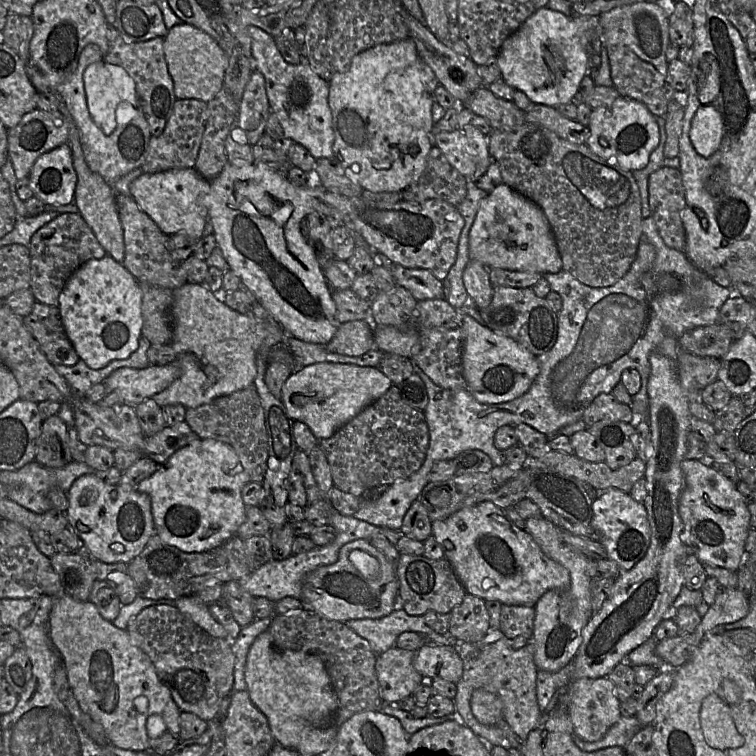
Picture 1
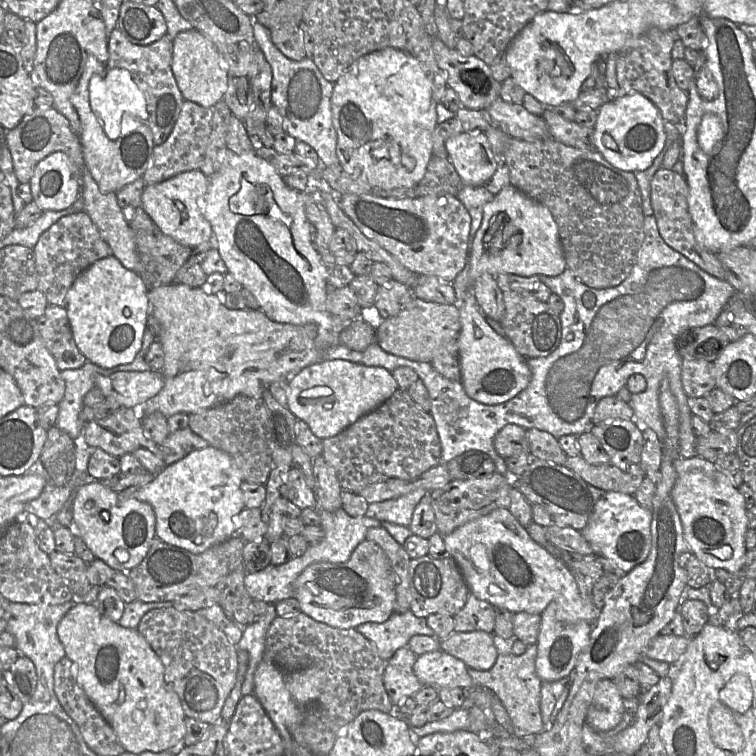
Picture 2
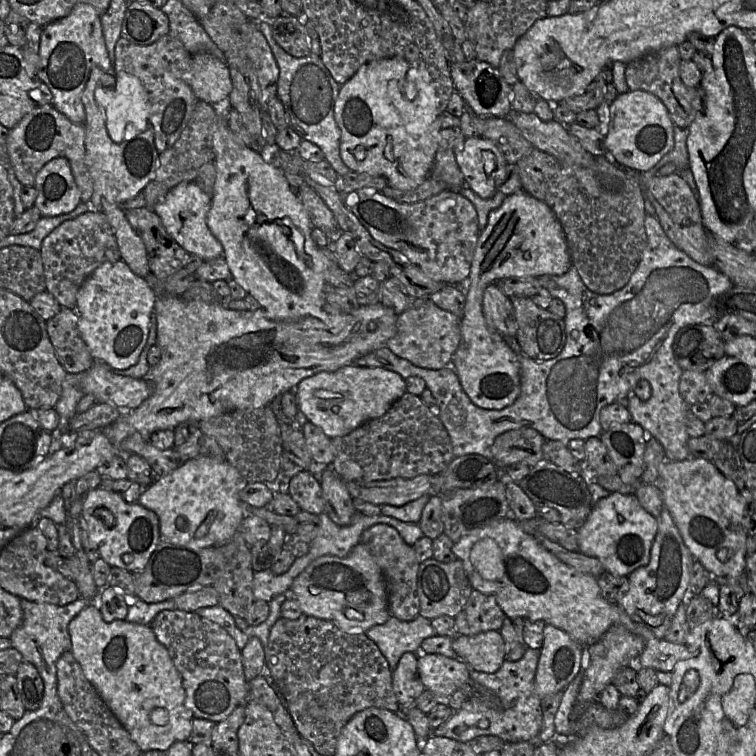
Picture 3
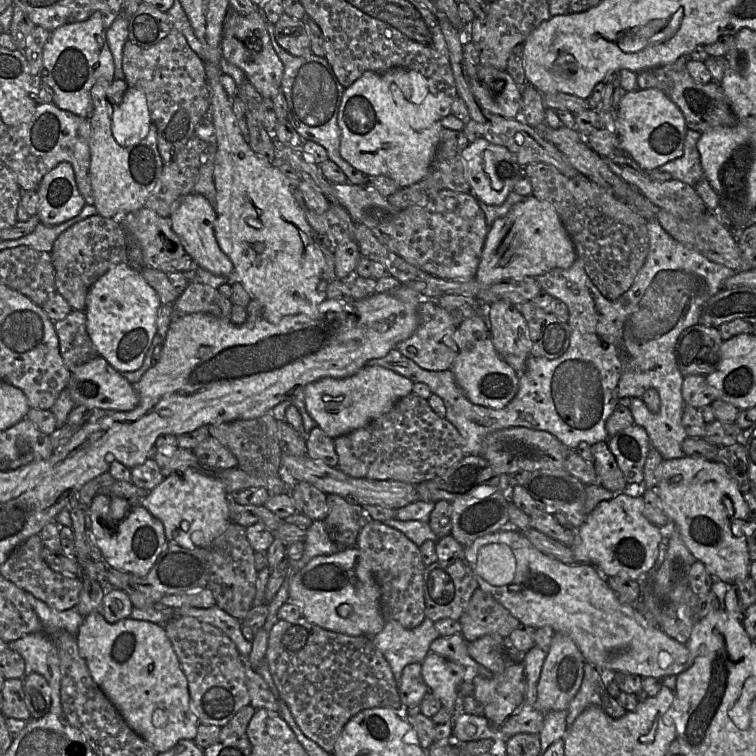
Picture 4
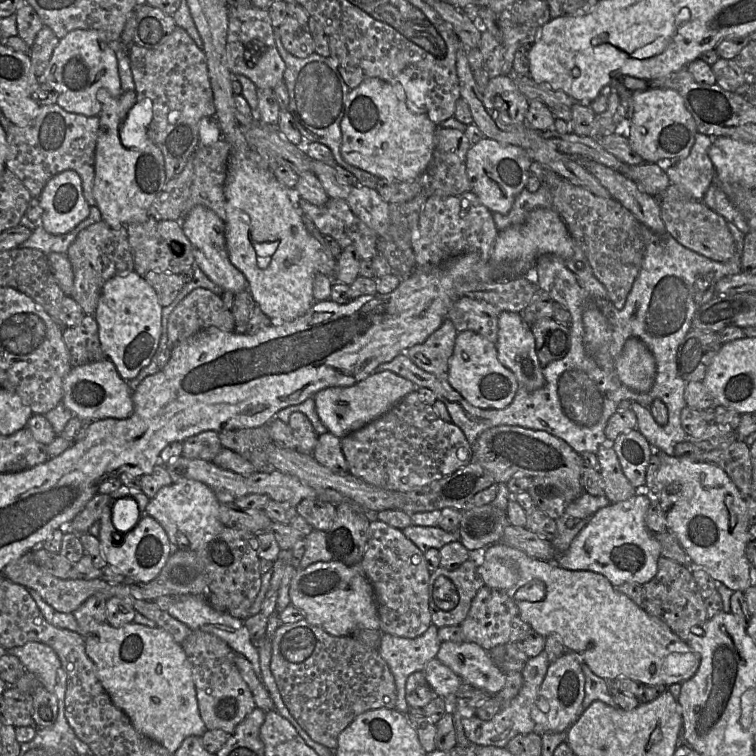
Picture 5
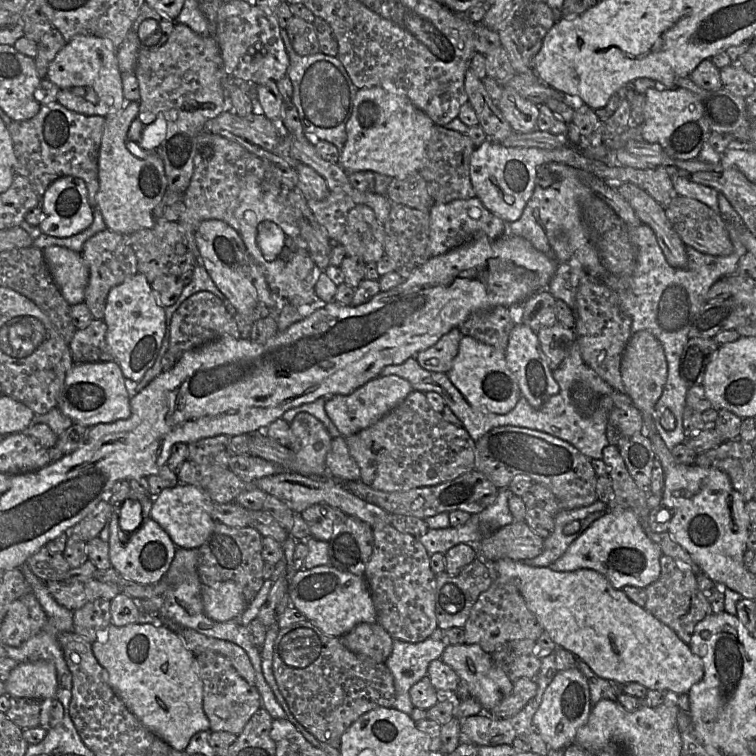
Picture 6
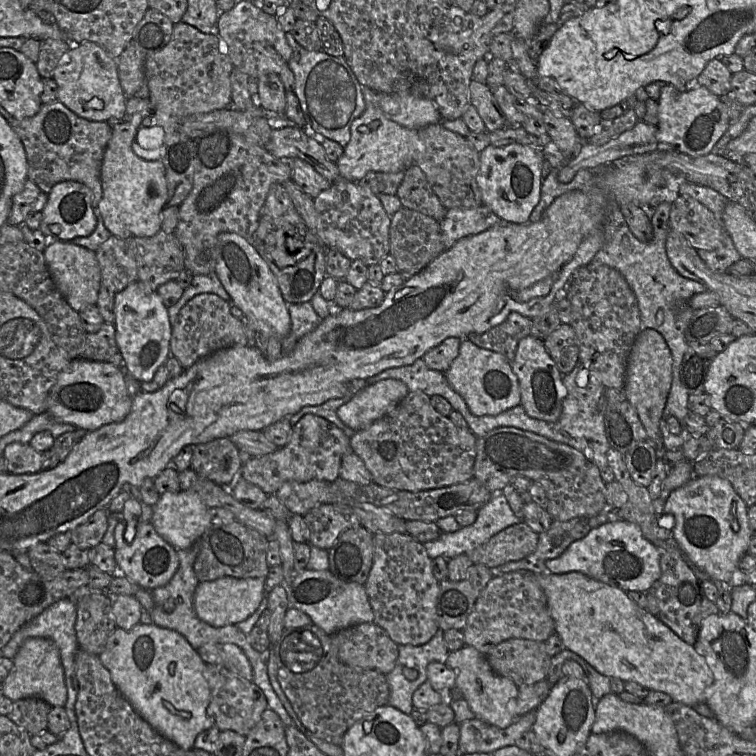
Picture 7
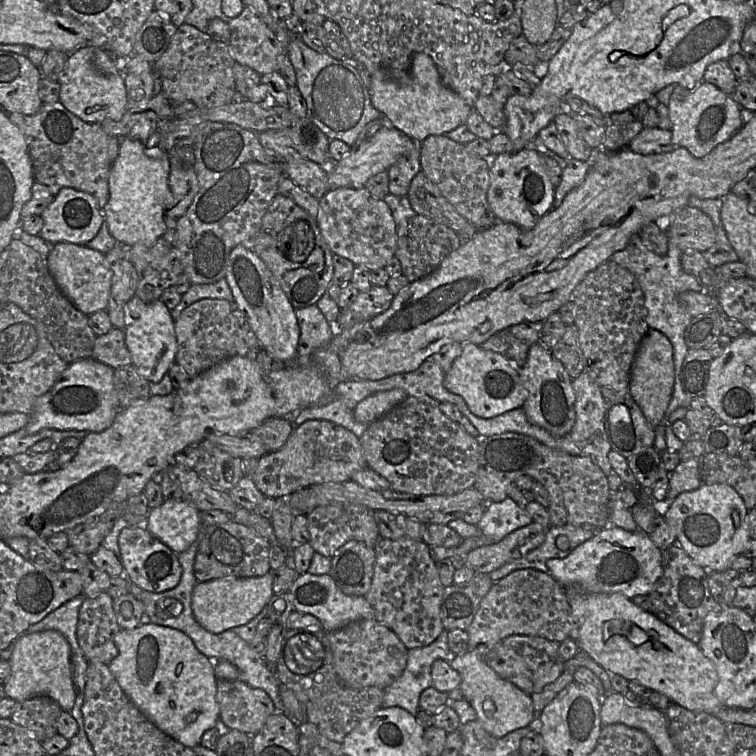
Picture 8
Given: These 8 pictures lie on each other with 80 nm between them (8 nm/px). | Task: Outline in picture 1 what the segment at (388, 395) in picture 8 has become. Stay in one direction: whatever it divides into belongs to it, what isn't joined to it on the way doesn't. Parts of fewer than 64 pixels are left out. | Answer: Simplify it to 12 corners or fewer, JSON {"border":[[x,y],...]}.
{"border":[[377,367],[296,369],[281,401],[318,440],[392,385]]}

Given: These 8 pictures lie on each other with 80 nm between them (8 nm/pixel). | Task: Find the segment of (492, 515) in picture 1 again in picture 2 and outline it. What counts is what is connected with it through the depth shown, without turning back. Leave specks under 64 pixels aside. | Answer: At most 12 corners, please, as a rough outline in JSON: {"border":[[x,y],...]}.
{"border":[[507,508],[443,536],[470,594],[511,613],[600,610]]}

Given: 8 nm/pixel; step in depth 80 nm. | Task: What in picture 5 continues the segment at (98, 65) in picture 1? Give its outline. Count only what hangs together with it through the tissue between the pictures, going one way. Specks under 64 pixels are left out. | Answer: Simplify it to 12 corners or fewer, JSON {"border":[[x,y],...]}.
{"border":[[137,100],[119,130],[123,147],[149,142],[151,100]]}

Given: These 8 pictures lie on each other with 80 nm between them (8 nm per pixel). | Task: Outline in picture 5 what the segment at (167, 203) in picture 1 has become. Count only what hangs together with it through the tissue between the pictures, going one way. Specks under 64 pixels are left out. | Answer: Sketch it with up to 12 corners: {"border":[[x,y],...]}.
{"border":[[203,205],[180,221],[195,264],[225,291],[248,288],[225,222]]}

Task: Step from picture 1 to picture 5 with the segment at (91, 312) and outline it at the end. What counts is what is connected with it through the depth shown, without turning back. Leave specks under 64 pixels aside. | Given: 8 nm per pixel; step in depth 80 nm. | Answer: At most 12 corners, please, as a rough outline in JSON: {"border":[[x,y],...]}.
{"border":[[135,271],[104,284],[93,317],[123,379],[155,355],[162,308]]}

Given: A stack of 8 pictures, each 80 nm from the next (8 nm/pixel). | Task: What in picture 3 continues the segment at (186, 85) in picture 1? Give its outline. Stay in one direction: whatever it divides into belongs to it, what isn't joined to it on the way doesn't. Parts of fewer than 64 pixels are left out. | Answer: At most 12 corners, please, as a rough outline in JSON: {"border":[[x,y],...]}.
{"border":[[192,55],[189,85],[198,100],[228,98],[232,81],[225,61]]}

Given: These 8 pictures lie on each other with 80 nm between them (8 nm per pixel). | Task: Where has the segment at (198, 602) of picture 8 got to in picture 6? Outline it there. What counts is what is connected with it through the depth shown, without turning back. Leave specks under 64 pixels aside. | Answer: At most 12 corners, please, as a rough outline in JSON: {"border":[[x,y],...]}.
{"border":[[233,581],[202,585],[205,614],[239,620],[250,603]]}

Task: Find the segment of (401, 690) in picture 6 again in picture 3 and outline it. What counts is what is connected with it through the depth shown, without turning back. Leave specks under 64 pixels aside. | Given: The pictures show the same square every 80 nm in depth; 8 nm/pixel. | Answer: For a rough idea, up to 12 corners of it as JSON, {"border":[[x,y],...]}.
{"border":[[391,616],[365,635],[393,672],[404,653],[419,655],[435,636],[431,620]]}

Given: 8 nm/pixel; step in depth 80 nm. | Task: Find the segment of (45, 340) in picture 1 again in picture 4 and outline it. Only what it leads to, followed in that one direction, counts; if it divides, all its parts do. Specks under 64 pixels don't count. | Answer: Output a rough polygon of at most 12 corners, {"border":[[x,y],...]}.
{"border":[[84,311],[54,322],[70,372],[99,357]]}

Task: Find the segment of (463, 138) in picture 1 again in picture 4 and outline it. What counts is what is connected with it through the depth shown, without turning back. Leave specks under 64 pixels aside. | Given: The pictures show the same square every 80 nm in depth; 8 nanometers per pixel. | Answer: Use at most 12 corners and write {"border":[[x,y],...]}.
{"border":[[482,137],[462,151],[470,193],[503,204],[523,176],[513,153]]}

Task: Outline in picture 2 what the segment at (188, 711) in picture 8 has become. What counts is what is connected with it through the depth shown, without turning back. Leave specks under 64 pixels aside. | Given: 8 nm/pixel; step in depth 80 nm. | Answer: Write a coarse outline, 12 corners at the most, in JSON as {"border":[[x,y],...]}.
{"border":[[78,603],[57,634],[126,752],[186,733],[136,630]]}

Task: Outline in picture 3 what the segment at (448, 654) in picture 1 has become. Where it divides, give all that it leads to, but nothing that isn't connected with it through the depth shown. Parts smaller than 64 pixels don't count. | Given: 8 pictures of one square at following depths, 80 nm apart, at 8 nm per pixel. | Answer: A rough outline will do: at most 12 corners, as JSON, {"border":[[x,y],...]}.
{"border":[[421,651],[423,685],[440,701],[468,680],[464,661]]}

